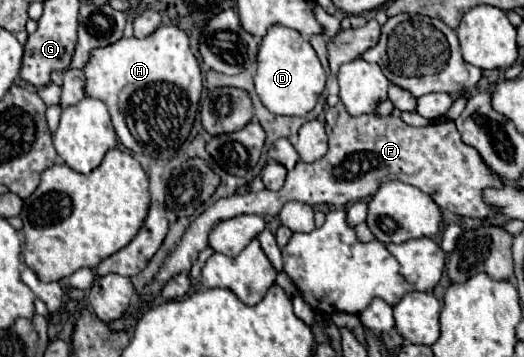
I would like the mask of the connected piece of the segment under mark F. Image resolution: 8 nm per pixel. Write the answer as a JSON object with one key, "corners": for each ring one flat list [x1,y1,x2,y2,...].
{"corners":[[339,102,333,108,325,110,325,128,329,136,329,152,317,162,297,162,293,170,289,170,285,186,279,192,261,190,257,194,233,194,229,198,217,200,209,206,185,232,181,244,175,252,169,254,167,262,159,268,155,276,155,284,145,288,145,296,141,306,153,300,163,284,177,276,181,270,189,270,191,264,197,260,199,252,207,248,207,234,211,226,219,220,227,220,239,214,261,214,261,216,275,216,281,212,283,204,289,200,299,200,311,206,317,204,333,204,333,206,347,206,361,198,369,198,375,194,379,184,387,180,399,180,419,188,421,192,429,194,439,208,451,210,459,216,471,218,491,218,495,216,493,208,483,202,481,190,487,186,503,186,499,180,481,160,479,152,471,146,461,142,461,136,453,122,433,122,421,128,407,126,401,118,395,116,375,116,375,114,361,114,351,116,345,106]]}

